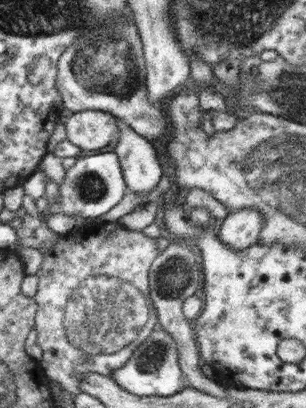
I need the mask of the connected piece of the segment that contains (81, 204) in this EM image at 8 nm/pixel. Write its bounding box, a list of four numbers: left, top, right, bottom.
[44,149,128,219]

